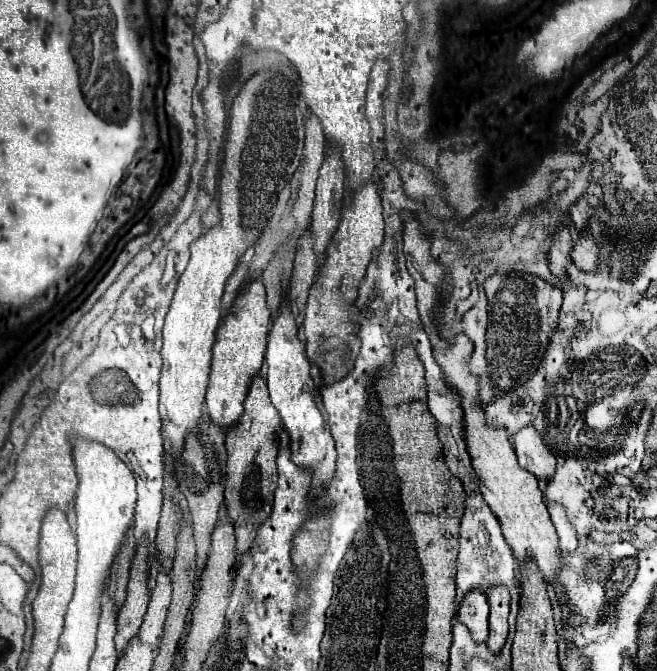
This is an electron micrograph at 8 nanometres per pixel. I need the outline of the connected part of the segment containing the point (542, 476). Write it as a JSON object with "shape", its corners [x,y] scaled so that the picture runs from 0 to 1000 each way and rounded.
{"shape":[[[810,638],[791,641],[782,653],[782,671],[788,680],[788,689],[798,700],[813,706],[825,718],[837,718],[846,700],[846,683],[825,659],[825,650]]]}

